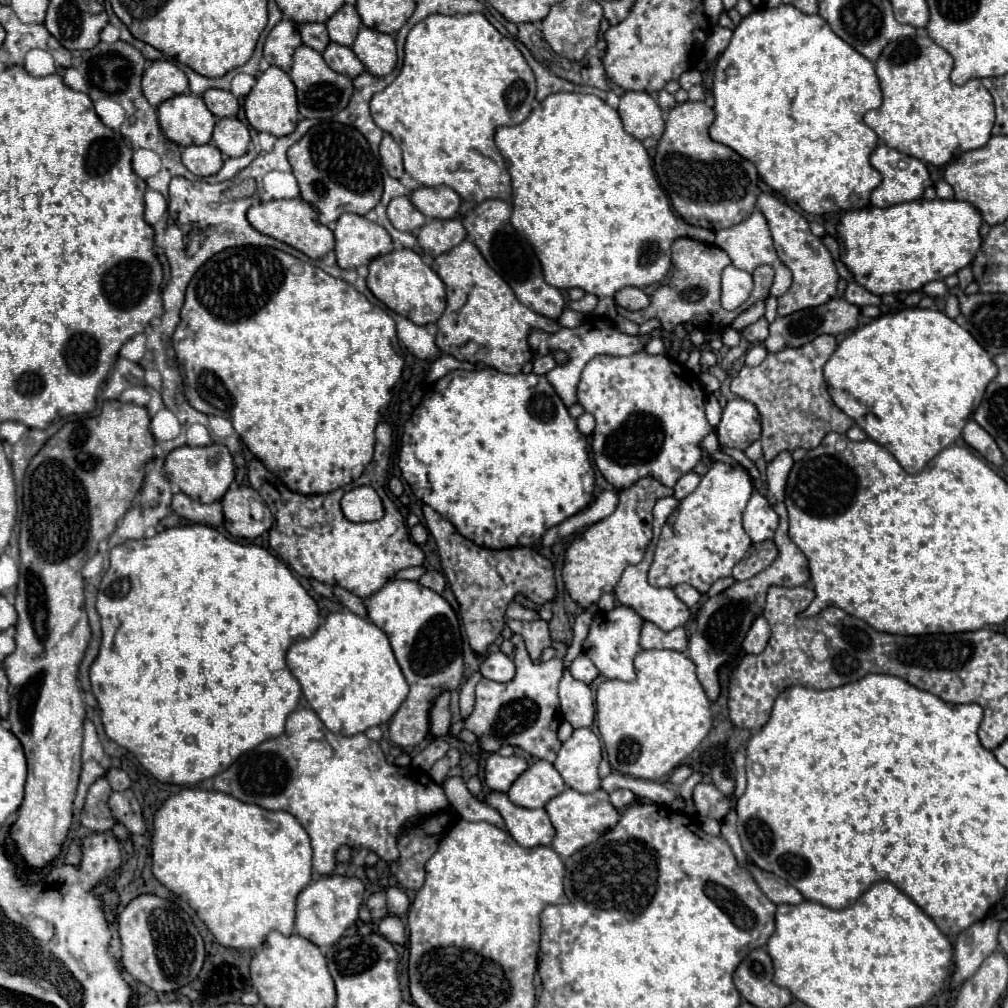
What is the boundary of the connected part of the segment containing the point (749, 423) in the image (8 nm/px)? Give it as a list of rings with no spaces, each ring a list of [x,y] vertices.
[[[734,398],[726,404],[718,426],[718,440],[724,448],[748,448],[760,438],[760,418],[754,404]]]

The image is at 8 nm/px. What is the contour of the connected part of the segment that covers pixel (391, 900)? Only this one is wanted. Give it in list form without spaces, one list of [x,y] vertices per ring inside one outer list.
[[[388,888],[386,896],[388,896],[388,912],[390,914],[402,916],[404,912],[408,912],[410,900],[408,900],[408,896],[400,888]]]

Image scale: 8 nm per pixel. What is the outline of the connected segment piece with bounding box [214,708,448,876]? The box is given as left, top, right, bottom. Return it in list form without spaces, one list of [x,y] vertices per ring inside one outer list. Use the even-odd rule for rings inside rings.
[[[300,708],[292,712],[286,720],[286,732],[278,738],[266,740],[260,746],[244,752],[228,770],[214,778],[214,790],[226,792],[246,804],[258,804],[266,810],[286,810],[290,812],[306,830],[312,842],[312,868],[318,874],[332,874],[336,866],[336,848],[346,844],[352,848],[370,848],[382,860],[398,860],[396,832],[410,816],[430,816],[448,806],[444,790],[432,782],[432,778],[418,768],[390,766],[378,746],[378,742],[366,738],[364,734],[354,736],[328,736],[322,720],[310,708]]]

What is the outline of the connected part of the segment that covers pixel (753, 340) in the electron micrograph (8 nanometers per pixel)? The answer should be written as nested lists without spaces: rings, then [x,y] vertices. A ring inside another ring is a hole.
[[[760,318],[760,320],[756,320],[754,324],[746,326],[746,328],[742,330],[742,336],[744,336],[750,344],[762,344],[762,342],[768,338],[768,322],[766,322],[766,318]]]

